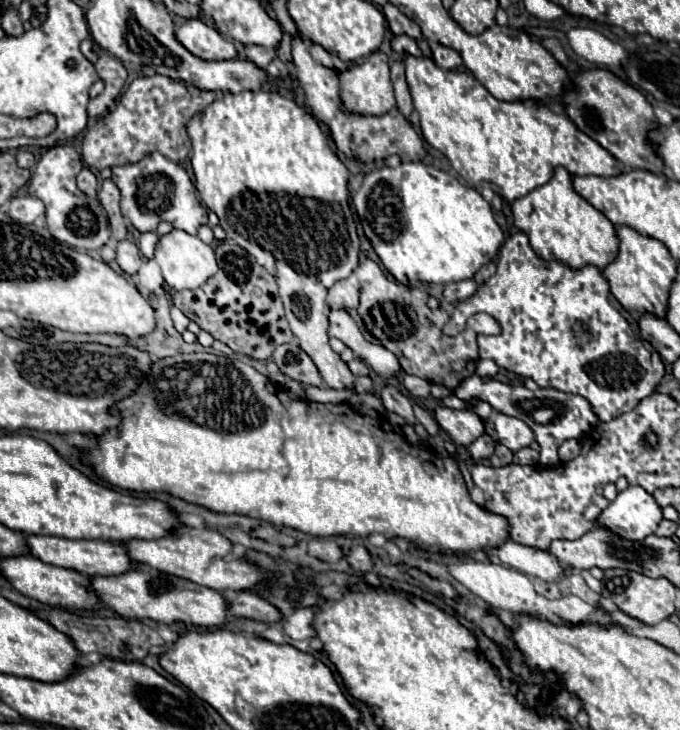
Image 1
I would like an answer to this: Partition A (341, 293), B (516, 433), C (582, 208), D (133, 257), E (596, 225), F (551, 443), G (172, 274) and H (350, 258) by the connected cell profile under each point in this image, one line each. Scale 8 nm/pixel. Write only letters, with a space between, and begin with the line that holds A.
A
B
C E
D
F
G
H

